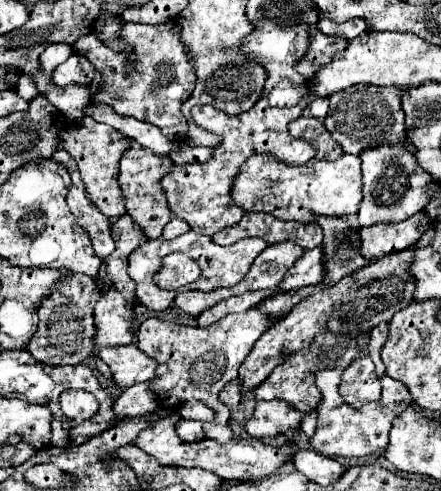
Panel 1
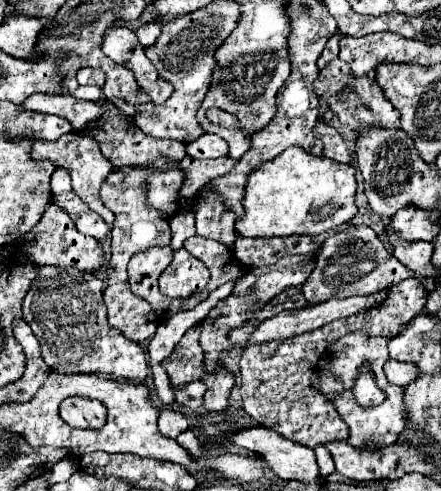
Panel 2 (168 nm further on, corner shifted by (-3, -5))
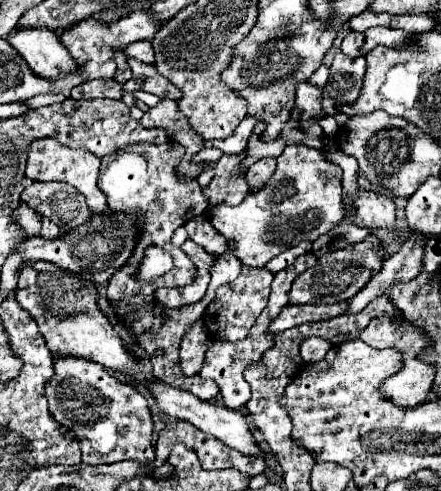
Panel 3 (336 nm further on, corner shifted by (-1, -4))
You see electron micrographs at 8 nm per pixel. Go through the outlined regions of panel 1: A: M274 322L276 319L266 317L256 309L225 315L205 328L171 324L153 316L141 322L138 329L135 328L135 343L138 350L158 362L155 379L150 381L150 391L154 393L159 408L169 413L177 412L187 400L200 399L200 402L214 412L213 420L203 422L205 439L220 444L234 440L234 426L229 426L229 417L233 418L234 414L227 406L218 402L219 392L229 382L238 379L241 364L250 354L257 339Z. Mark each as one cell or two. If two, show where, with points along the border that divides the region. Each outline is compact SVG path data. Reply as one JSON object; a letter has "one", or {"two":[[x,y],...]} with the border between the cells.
{"A":"one"}

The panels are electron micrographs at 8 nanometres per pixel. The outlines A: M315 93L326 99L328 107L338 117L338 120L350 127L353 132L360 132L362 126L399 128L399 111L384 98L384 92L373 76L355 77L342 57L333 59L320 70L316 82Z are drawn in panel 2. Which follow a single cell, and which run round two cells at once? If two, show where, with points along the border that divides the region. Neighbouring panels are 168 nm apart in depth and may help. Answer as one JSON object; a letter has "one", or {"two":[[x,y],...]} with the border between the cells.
{"A":"one"}

